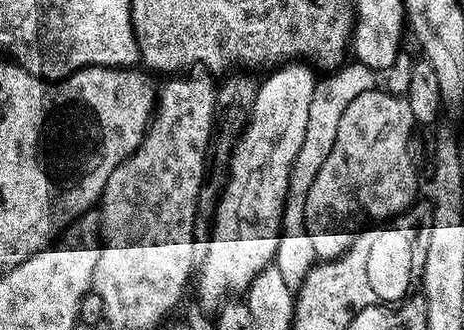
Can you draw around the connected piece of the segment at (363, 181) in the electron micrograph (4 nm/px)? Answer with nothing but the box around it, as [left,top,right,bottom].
[304,88,419,259]

